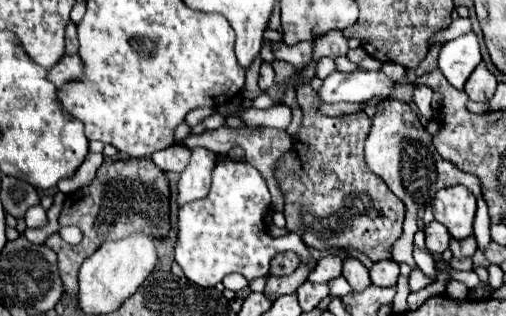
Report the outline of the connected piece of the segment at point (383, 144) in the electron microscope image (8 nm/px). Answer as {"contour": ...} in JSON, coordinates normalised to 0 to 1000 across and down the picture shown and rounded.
{"contour":[[[759,313],[743,339],[743,364],[735,370],[735,408],[723,434],[719,459],[719,503],[723,522],[735,547],[743,547],[767,598],[794,630],[802,649],[802,693],[798,693],[798,744],[787,756],[791,769],[775,782],[775,820],[794,826],[810,839],[814,851],[826,851],[818,813],[814,813],[814,756],[818,737],[826,731],[826,668],[877,592],[897,592],[897,585],[917,585],[937,611],[941,623],[953,617],[949,579],[937,554],[913,547],[905,528],[897,528],[889,509],[877,509],[862,465],[854,459],[854,427],[842,421],[834,402],[826,364],[806,339],[806,326],[787,320],[787,313]]]}

